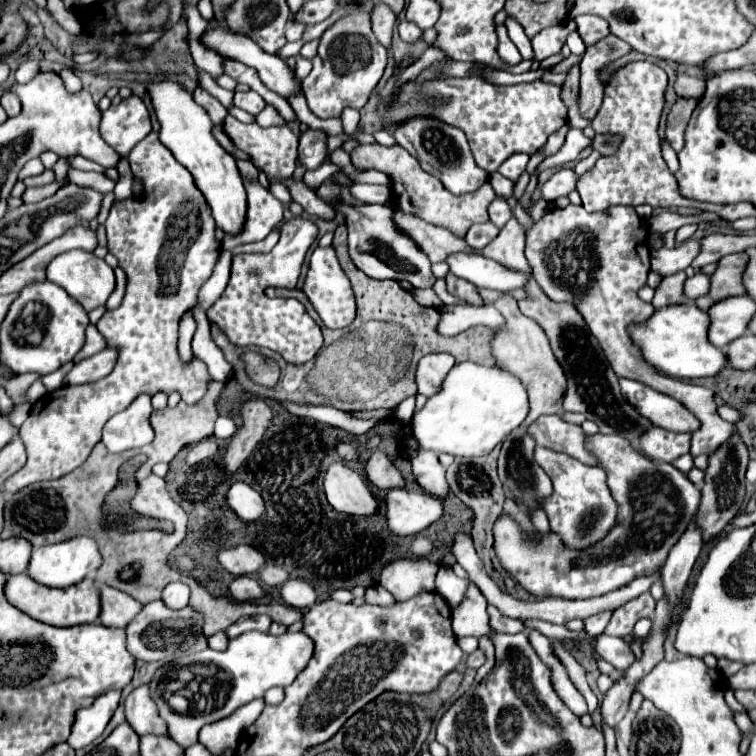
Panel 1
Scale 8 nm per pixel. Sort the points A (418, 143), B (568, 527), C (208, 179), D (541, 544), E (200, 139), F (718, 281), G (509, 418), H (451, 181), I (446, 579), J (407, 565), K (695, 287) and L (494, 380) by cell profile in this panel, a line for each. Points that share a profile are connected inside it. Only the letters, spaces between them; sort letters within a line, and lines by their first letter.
A H
B
C E
D
F
G L
I
J
K

